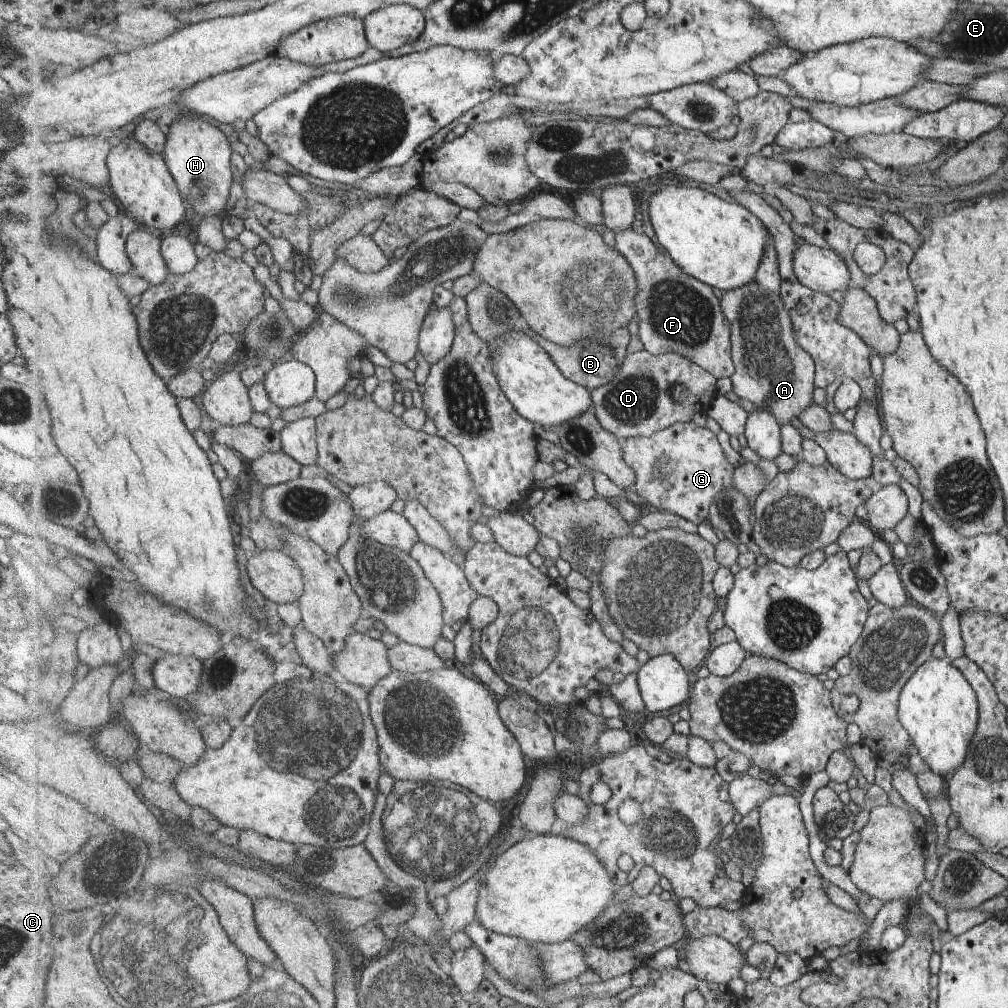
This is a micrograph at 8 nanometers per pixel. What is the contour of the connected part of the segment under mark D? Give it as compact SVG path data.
M645 348L626 355L621 370L613 382L592 390L593 409L603 428L622 441L635 436L650 437L669 428L672 424L691 422L697 412L707 416L718 395L718 378L695 361L689 360L681 353L651 354Z

